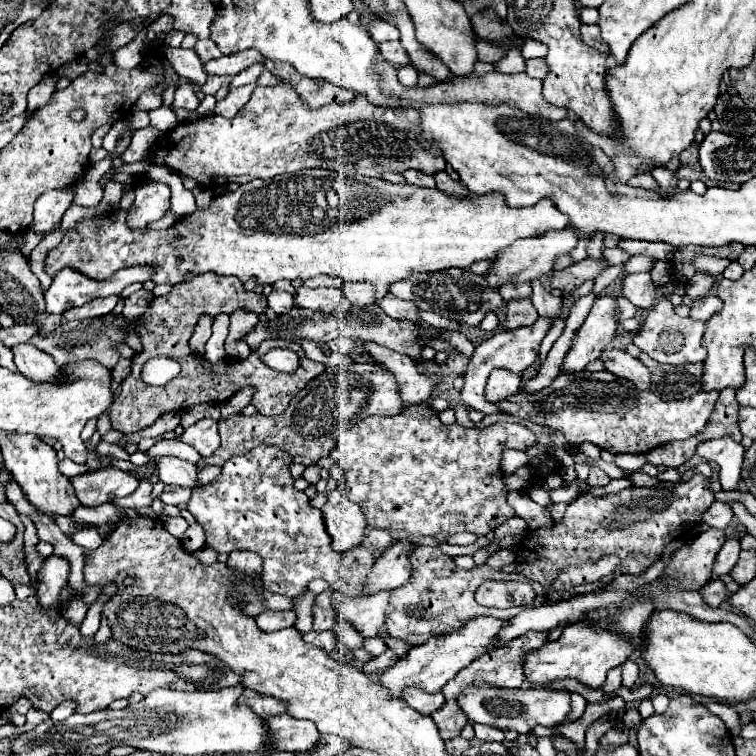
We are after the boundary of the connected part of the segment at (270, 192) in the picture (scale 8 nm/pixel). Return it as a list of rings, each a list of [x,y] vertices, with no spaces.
[[[302,169],[302,171],[292,173],[292,175],[278,175],[274,179],[254,179],[250,183],[244,183],[234,193],[226,193],[226,195],[216,197],[208,209],[196,209],[192,215],[180,219],[178,223],[174,223],[166,231],[152,231],[152,229],[130,231],[126,227],[126,211],[120,211],[120,213],[108,211],[108,213],[98,215],[94,219],[80,221],[78,227],[74,231],[66,233],[62,243],[54,251],[48,253],[46,271],[50,275],[54,275],[62,267],[74,267],[74,269],[82,271],[84,275],[88,275],[92,279],[106,279],[112,273],[116,273],[118,269],[122,269],[122,267],[154,265],[156,267],[156,275],[152,277],[152,281],[154,283],[170,283],[170,285],[176,285],[176,283],[182,283],[182,281],[188,279],[188,277],[182,277],[182,275],[198,275],[198,273],[208,273],[208,271],[214,271],[214,273],[220,273],[220,275],[236,275],[242,281],[246,281],[248,277],[258,277],[258,281],[262,285],[272,285],[278,279],[290,279],[290,281],[302,279],[302,281],[306,281],[306,279],[310,279],[314,275],[326,273],[326,275],[340,277],[342,281],[366,281],[366,283],[372,283],[376,287],[376,303],[380,303],[382,297],[388,293],[388,285],[408,277],[410,271],[434,273],[434,271],[444,271],[444,269],[450,269],[450,267],[466,269],[466,267],[474,265],[480,259],[496,259],[496,255],[502,249],[510,247],[518,239],[540,237],[542,233],[548,233],[548,231],[566,229],[568,225],[570,225],[570,219],[562,211],[558,211],[558,207],[550,199],[542,199],[542,201],[538,201],[532,207],[518,207],[516,209],[516,207],[506,205],[506,199],[502,197],[502,193],[484,193],[484,195],[468,193],[466,197],[454,197],[450,193],[442,193],[438,187],[430,189],[430,187],[418,187],[418,185],[410,185],[410,183],[388,183],[384,179],[370,179],[370,177],[342,177],[340,173],[334,173],[334,169]]]

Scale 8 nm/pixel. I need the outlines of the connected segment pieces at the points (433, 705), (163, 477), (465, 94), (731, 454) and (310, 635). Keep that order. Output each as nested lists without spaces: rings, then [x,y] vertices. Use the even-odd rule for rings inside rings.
[[[410,687],[410,689],[404,689],[402,691],[402,699],[412,707],[416,709],[418,713],[424,713],[424,715],[430,715],[432,711],[440,709],[444,705],[444,695],[442,693],[426,693],[422,689],[416,689],[416,687]]]
[[[160,455],[156,457],[158,465],[158,477],[166,485],[178,485],[178,487],[196,487],[196,465],[172,455]]]
[[[380,61],[378,65],[378,73],[384,79],[384,89],[392,95],[404,97],[404,99],[412,99],[412,101],[426,101],[426,103],[506,103],[510,107],[518,107],[524,113],[530,115],[538,115],[544,117],[548,121],[560,121],[568,117],[568,109],[566,107],[556,107],[552,103],[548,103],[542,97],[542,81],[540,79],[532,79],[526,73],[518,73],[518,75],[504,75],[504,73],[486,73],[486,75],[468,75],[468,77],[456,77],[454,81],[448,83],[436,83],[432,87],[414,87],[414,89],[406,89],[398,83],[396,79],[396,69],[392,65],[388,65],[386,61]]]
[[[722,437],[722,439],[714,439],[714,441],[704,441],[702,445],[698,445],[696,455],[704,457],[706,461],[718,463],[722,489],[736,491],[738,483],[740,483],[744,451],[746,449],[732,437]]]
[[[308,631],[308,633],[304,633],[302,639],[304,639],[306,643],[318,645],[318,647],[322,647],[322,649],[326,649],[326,651],[332,651],[332,649],[340,643],[334,631],[322,631],[322,633],[318,633],[318,631]]]

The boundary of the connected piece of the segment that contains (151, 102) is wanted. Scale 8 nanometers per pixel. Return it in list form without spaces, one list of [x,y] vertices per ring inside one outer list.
[[[146,91],[136,101],[136,109],[138,111],[150,111],[150,109],[158,109],[158,107],[162,107],[162,97],[156,95],[156,91]]]

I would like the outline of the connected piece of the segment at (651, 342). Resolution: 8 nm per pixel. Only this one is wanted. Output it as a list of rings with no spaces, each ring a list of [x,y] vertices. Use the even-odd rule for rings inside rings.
[[[660,287],[660,299],[654,305],[654,309],[648,313],[644,325],[634,335],[634,345],[640,347],[644,353],[648,353],[652,359],[660,363],[670,365],[684,365],[684,363],[696,363],[706,359],[706,349],[702,347],[702,335],[706,331],[704,321],[694,321],[692,317],[678,317],[672,303],[668,301],[668,291]]]

